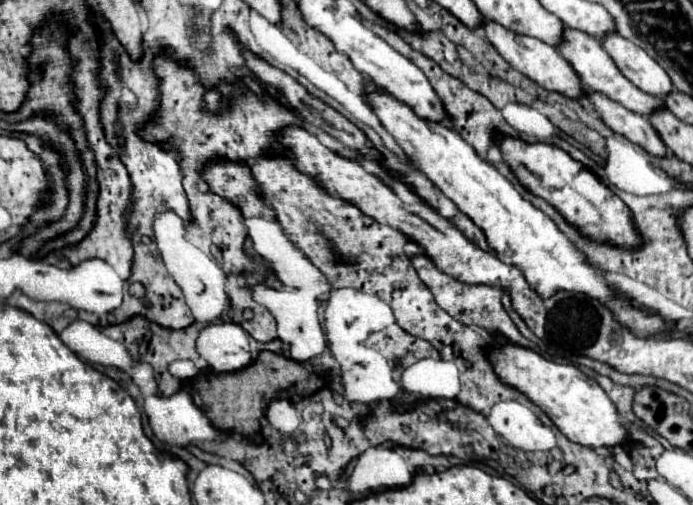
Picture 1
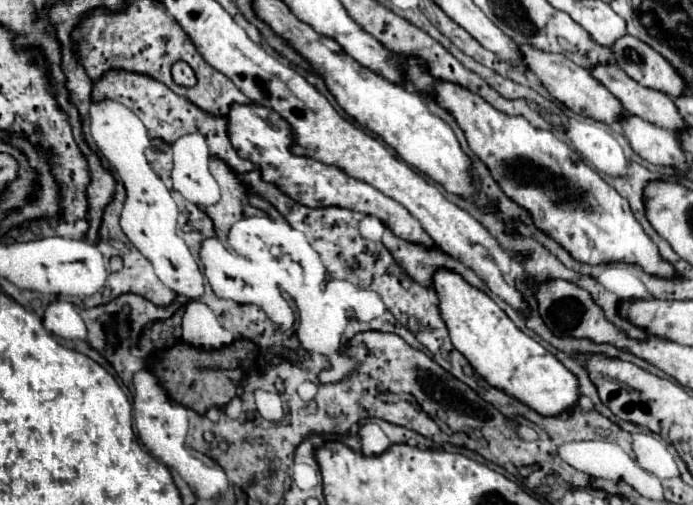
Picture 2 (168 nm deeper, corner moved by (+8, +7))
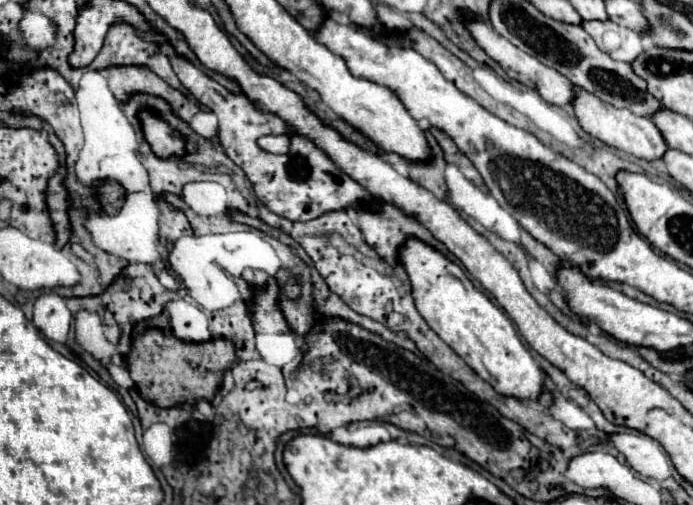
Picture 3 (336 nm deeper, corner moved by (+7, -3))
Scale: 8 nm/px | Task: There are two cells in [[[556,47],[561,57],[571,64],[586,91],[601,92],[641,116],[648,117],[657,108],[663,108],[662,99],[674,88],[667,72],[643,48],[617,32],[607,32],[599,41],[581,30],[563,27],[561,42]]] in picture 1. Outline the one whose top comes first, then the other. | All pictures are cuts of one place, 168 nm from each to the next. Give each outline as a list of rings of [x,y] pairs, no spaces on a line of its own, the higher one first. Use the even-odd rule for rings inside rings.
[[[563,27],[561,42],[557,43],[556,47],[561,57],[571,64],[586,91],[601,92],[609,96],[611,100],[623,104],[628,110],[645,117],[648,117],[657,108],[664,107],[664,100],[639,90],[635,84],[621,74],[611,56],[603,50],[600,41],[596,40],[596,37],[581,32],[581,30]]]
[[[607,32],[600,44],[621,74],[639,90],[663,99],[674,88],[667,72],[643,48],[619,36],[617,32]]]

